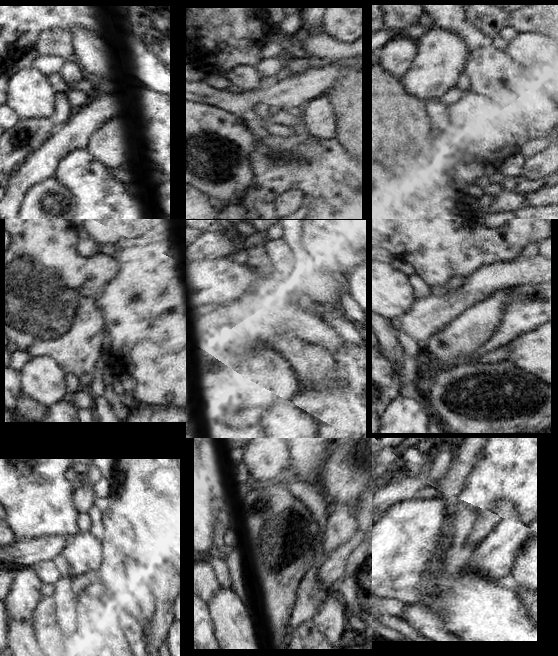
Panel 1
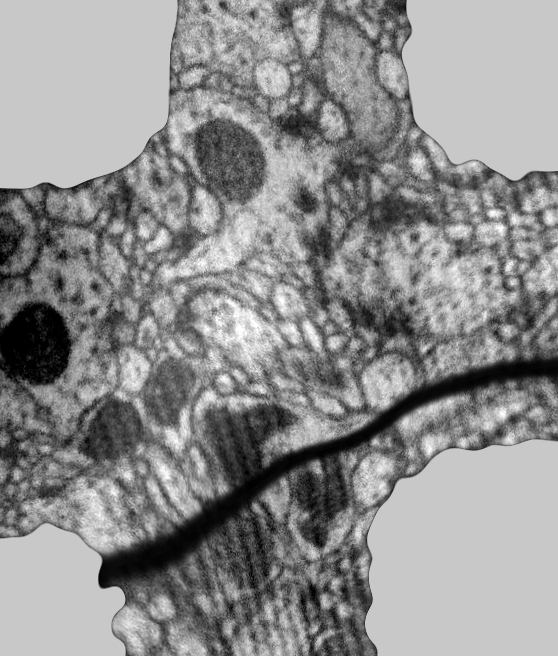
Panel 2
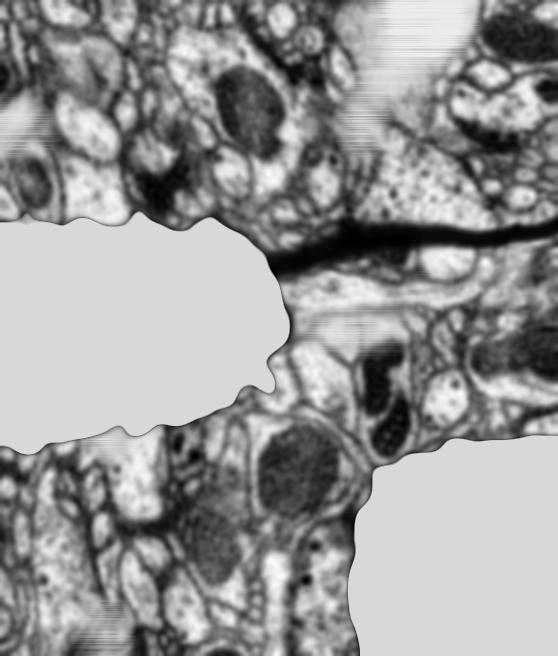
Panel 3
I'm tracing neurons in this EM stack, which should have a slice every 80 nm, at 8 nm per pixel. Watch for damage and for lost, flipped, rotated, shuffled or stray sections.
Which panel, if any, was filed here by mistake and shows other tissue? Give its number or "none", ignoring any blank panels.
none

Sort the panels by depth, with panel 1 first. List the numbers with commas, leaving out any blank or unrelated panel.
1, 3, 2

